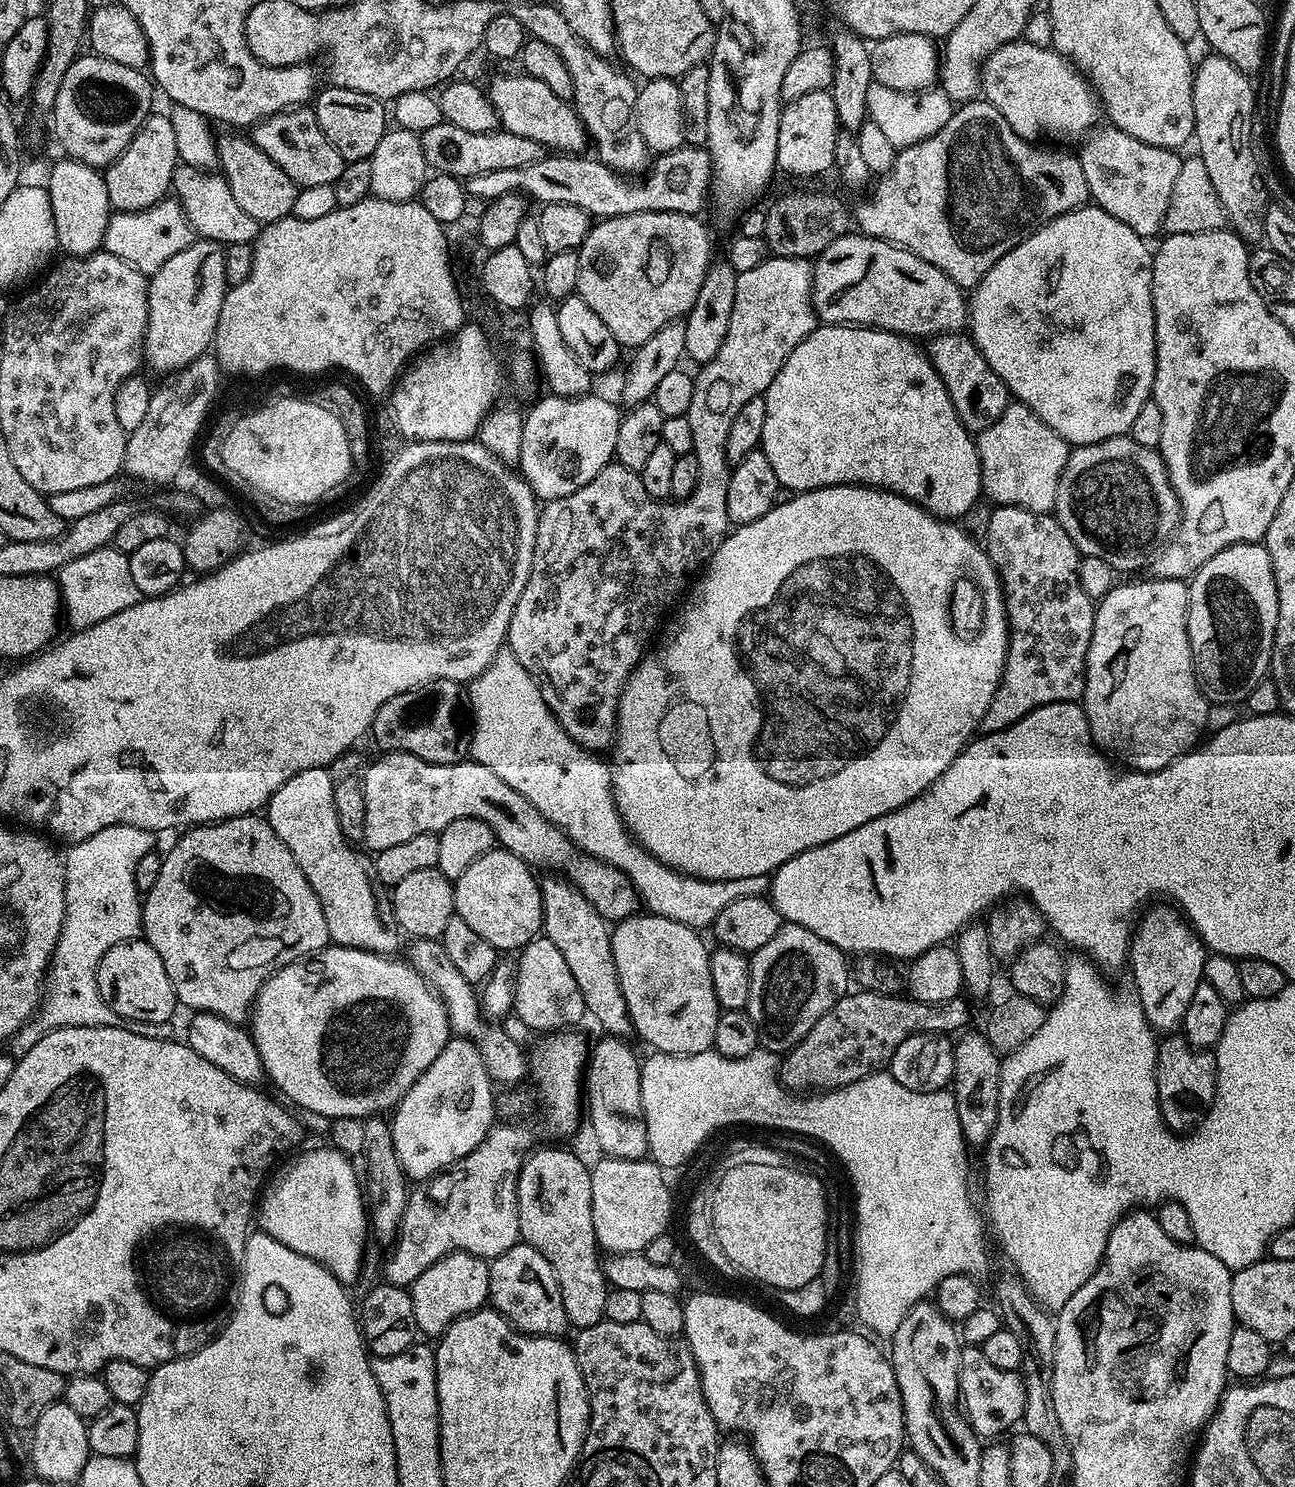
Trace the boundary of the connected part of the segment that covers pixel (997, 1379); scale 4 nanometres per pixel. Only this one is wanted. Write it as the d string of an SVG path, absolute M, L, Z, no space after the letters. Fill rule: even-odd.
M968 1346L960 1353L960 1403L964 1419L981 1438L996 1438L1007 1428L1015 1429L1026 1410L1026 1386L1020 1372L998 1370L986 1359L983 1347Z

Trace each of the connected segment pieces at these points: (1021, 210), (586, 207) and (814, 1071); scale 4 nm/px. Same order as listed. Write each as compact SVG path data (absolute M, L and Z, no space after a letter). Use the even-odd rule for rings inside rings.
M977 98L961 103L953 111L950 122L946 122L946 126L942 126L942 130L938 134L934 134L914 146L897 151L894 166L890 166L888 171L875 181L875 184L877 184L876 189L872 192L872 200L864 200L857 208L854 208L855 227L857 224L860 227L857 229L865 236L873 236L879 240L897 244L899 248L905 248L914 254L918 254L918 258L938 266L938 270L942 270L942 274L949 276L959 288L965 290L975 289L983 276L998 262L998 258L1002 258L1007 252L1014 250L1014 246L1018 246L1023 242L1030 233L1037 232L1043 224L1049 224L1054 218L1058 218L1067 212L1073 212L1075 208L1085 207L1089 203L1090 197L1086 174L1082 174L1079 159L1073 153L1071 156L1068 152L1051 152L1048 148L1051 147L1037 146L1033 141L1024 140L1018 134L1014 134L1010 122L1006 122L1006 118L1002 118L1002 114L998 114L998 110L994 110L994 106L988 103L987 100Z
M682 146L673 152L657 155L651 161L646 174L639 178L629 178L627 175L614 171L613 168L607 168L599 158L589 156L588 154L546 154L543 159L535 160L530 166L510 170L490 170L490 174L467 177L466 191L473 201L481 202L497 200L506 194L515 192L523 194L529 201L537 200L537 205L540 206L546 204L578 206L592 218L625 216L639 212L677 212L694 216L703 213L704 203L709 203L712 186L712 159L707 147Z
M852 990L845 994L834 1006L830 1006L830 1010L826 1010L826 1014L822 1014L822 1018L818 1018L818 1022L814 1022L810 1034L806 1034L806 1038L802 1038L802 1042L798 1042L798 1046L783 1057L778 1073L780 1083L796 1094L804 1094L809 1090L845 1088L850 1086L850 1082L858 1082L887 1069L898 1046L912 1035L953 1034L952 1032L956 1031L959 1033L971 1025L968 1023L972 1020L972 1012L968 1009L967 999L957 998L950 1002L931 1004L911 999L907 995L896 995L863 990Z

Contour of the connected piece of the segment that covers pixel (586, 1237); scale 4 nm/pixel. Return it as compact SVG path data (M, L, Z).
M564 1148L529 1151L516 1177L520 1239L537 1248L542 1258L550 1262L554 1278L558 1278L558 1286L562 1290L566 1318L576 1330L589 1328L604 1319L606 1294L610 1291L594 1234L591 1181L589 1165L584 1165L574 1153Z

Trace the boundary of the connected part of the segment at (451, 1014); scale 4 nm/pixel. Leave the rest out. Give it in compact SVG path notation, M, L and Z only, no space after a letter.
M412 940L409 943L407 963L411 964L413 970L423 978L431 987L433 992L439 996L444 1003L444 1009L448 1015L448 1027L457 1037L465 1040L471 1040L476 1045L476 1049L482 1054L482 1060L488 1071L488 1075L493 1081L500 1086L520 1086L523 1080L530 1072L530 1062L526 1057L526 1052L516 1045L516 1040L504 1028L499 1028L499 1023L493 1022L485 1017L481 1006L480 997L477 989L470 983L466 982L466 978L462 978L462 974L458 974L458 969L454 967L454 962L450 962L450 958L446 958L446 950L440 940Z

